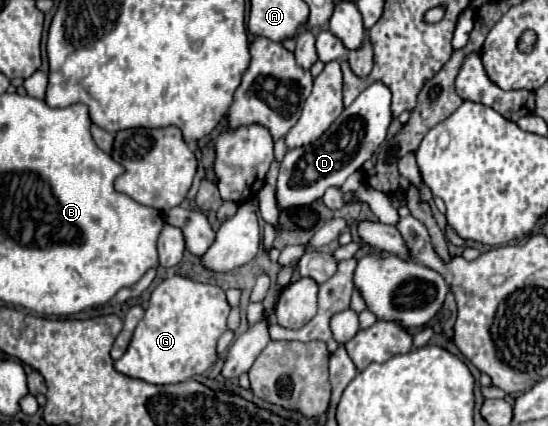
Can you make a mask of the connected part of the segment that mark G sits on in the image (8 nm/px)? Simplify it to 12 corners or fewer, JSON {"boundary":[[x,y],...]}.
{"boundary":[[168,277],[114,367],[154,385],[216,363],[230,305]]}

